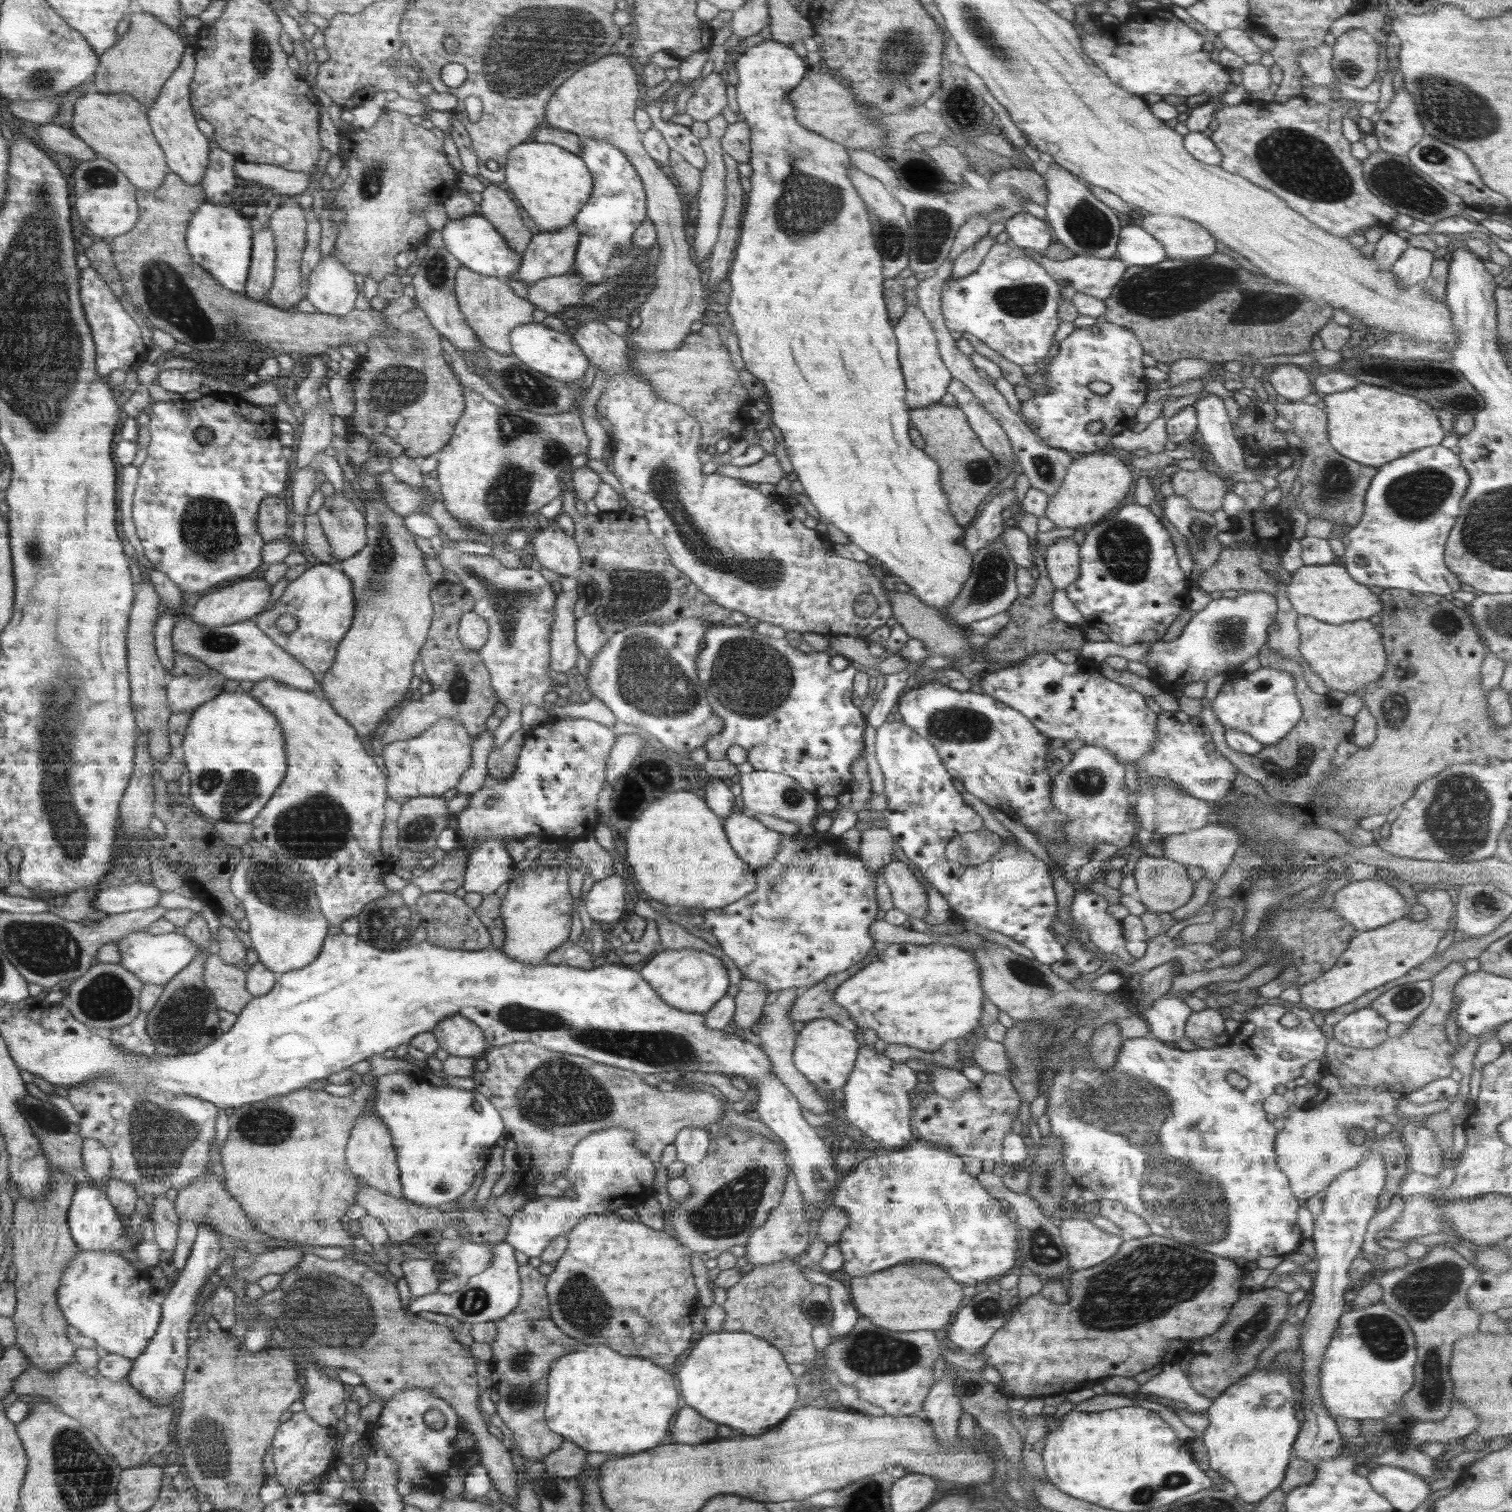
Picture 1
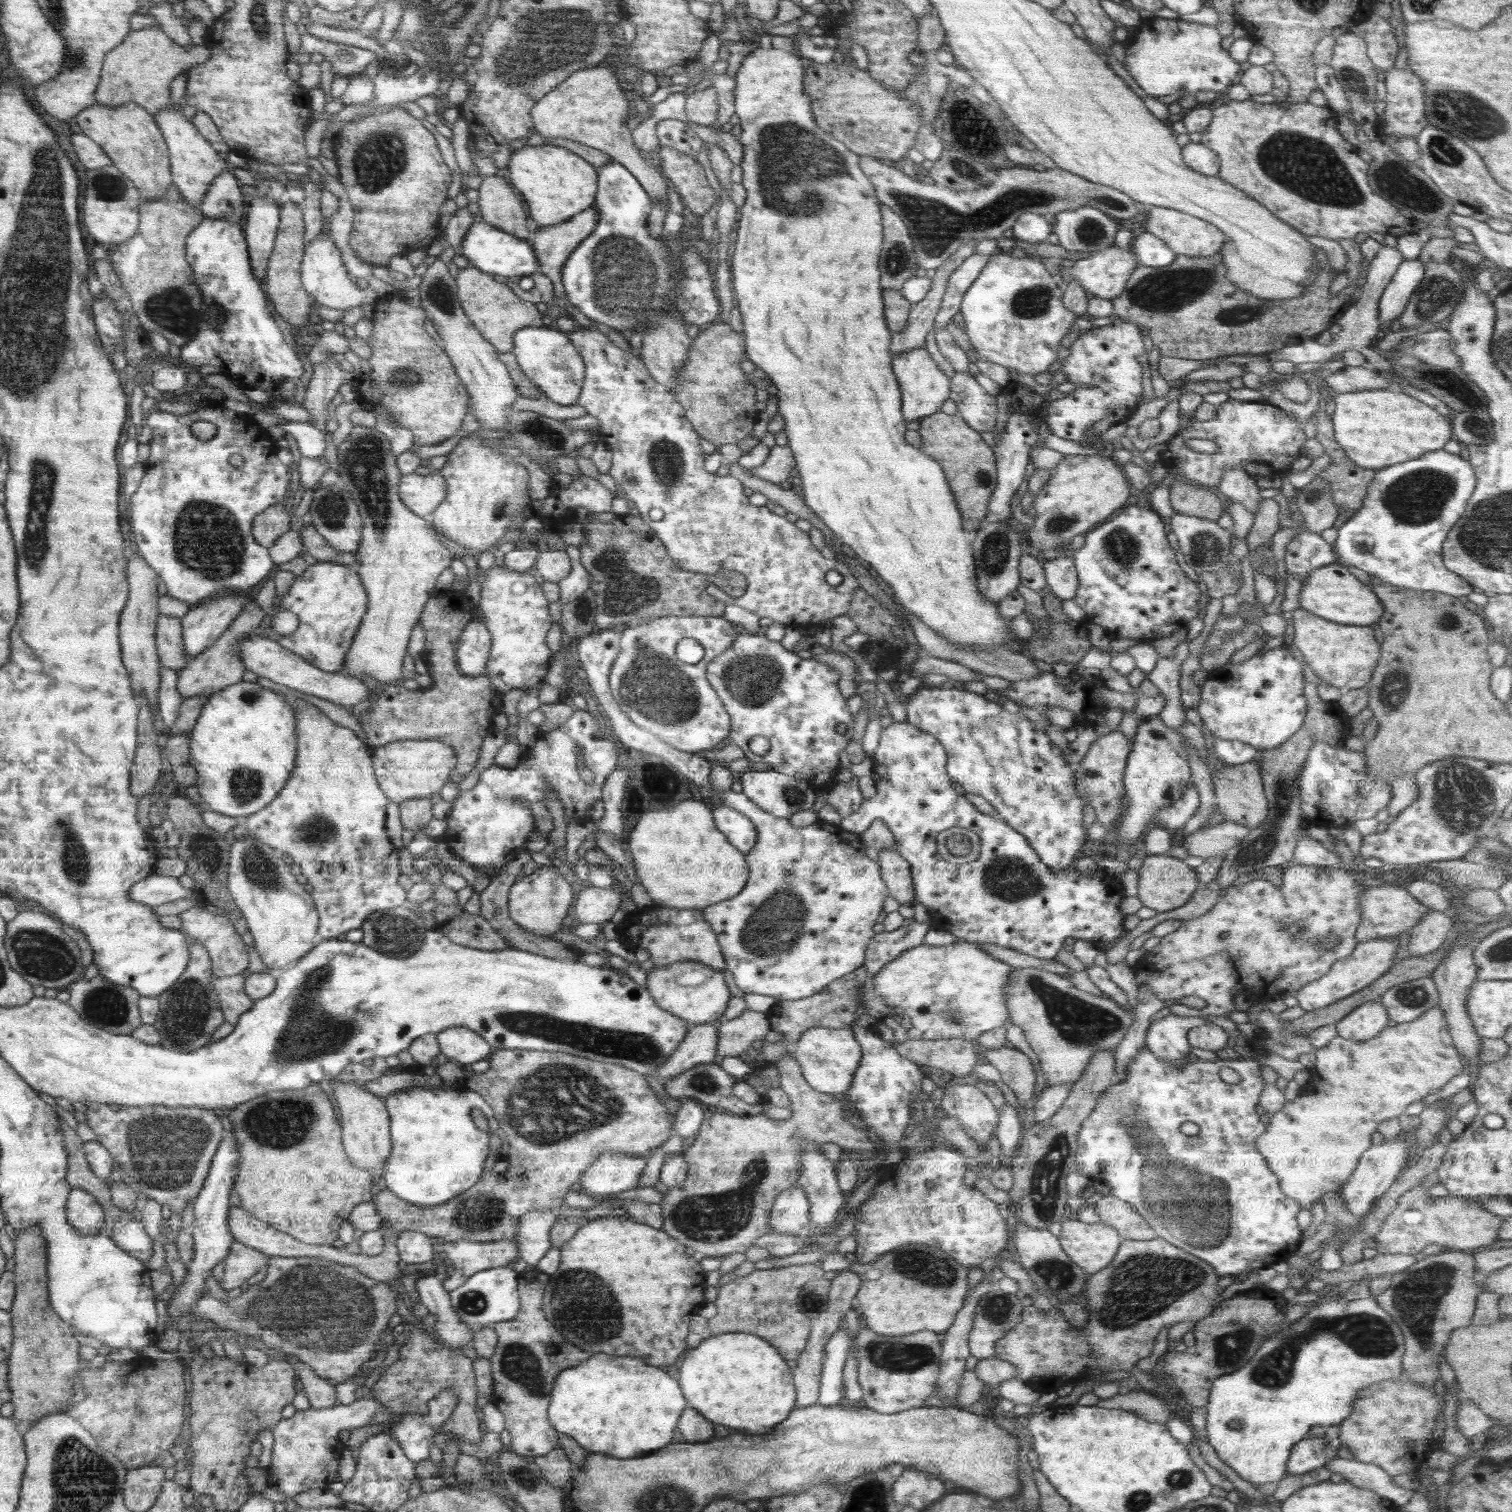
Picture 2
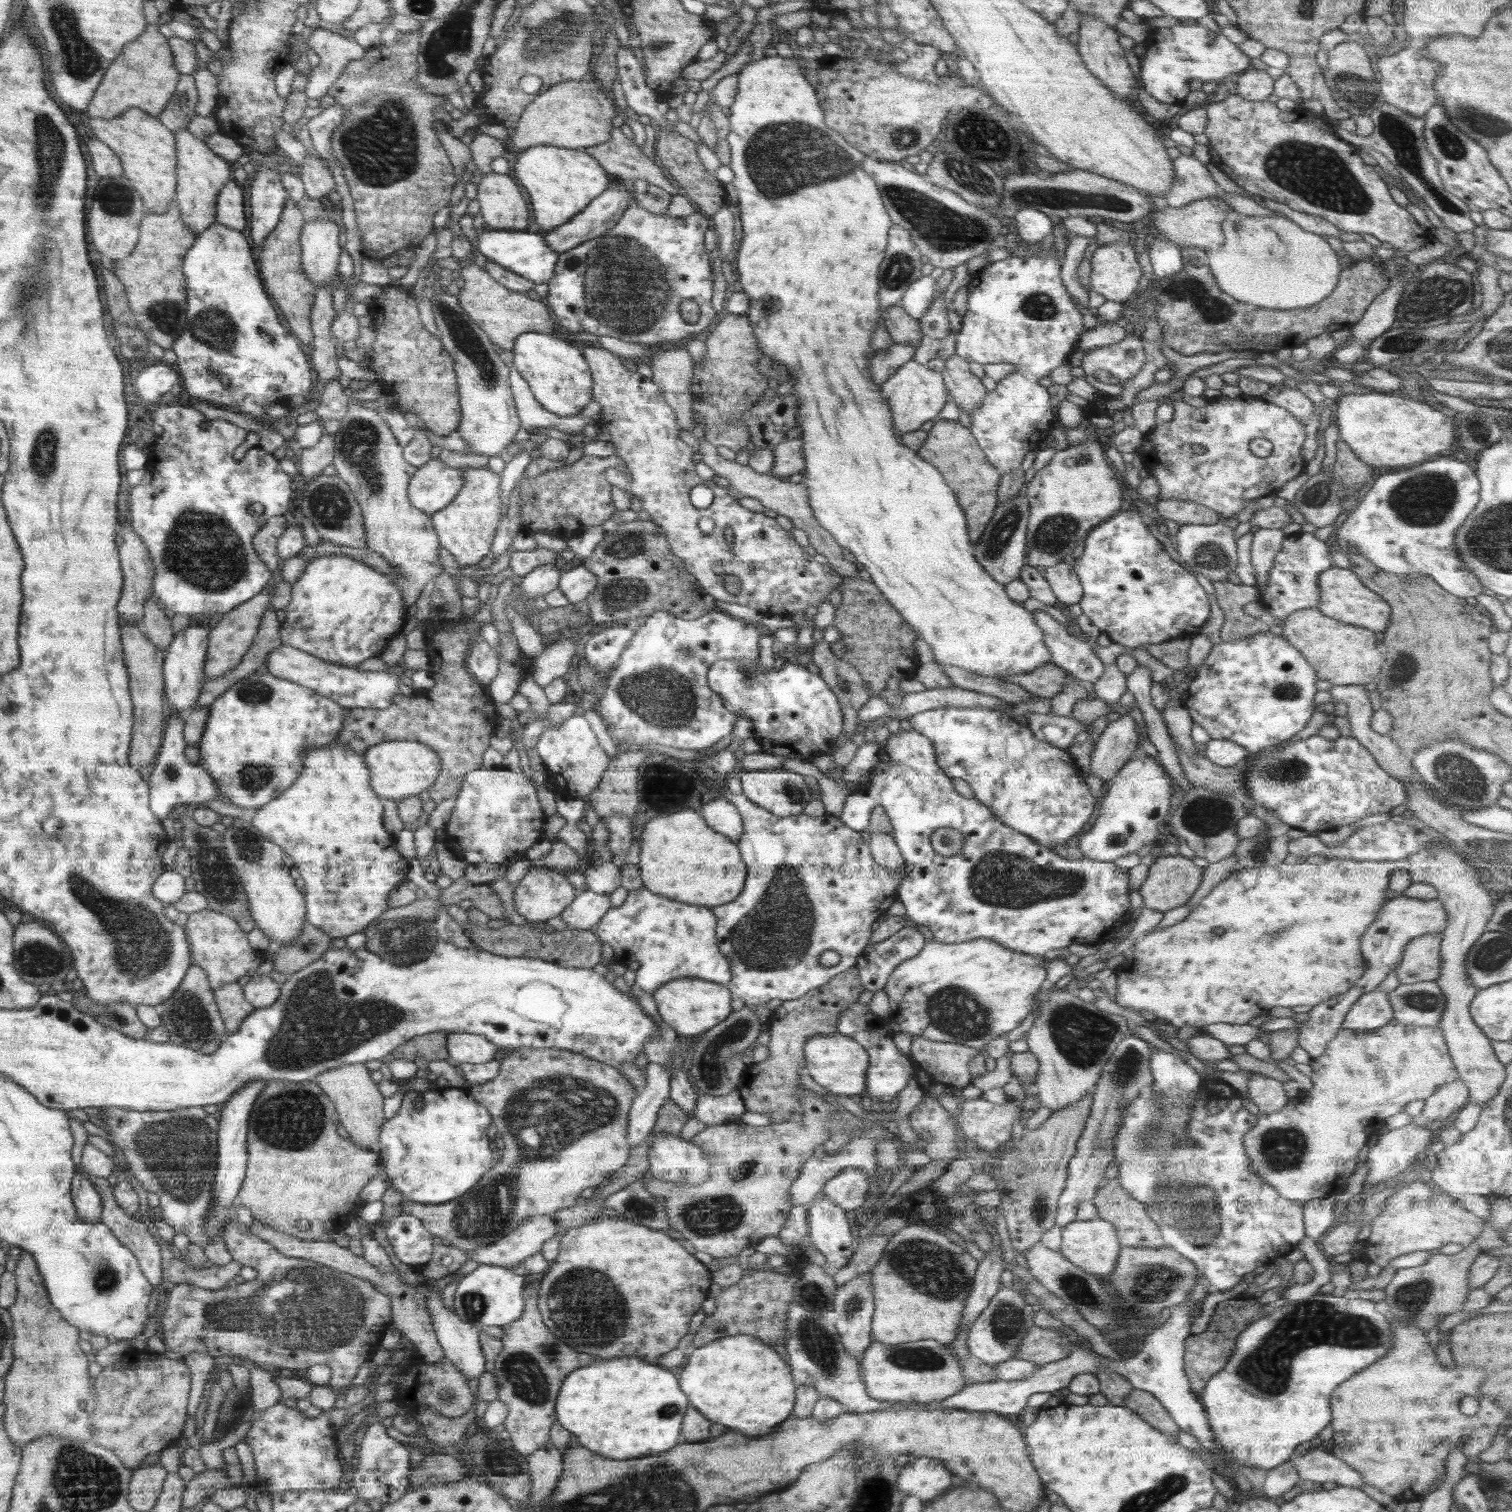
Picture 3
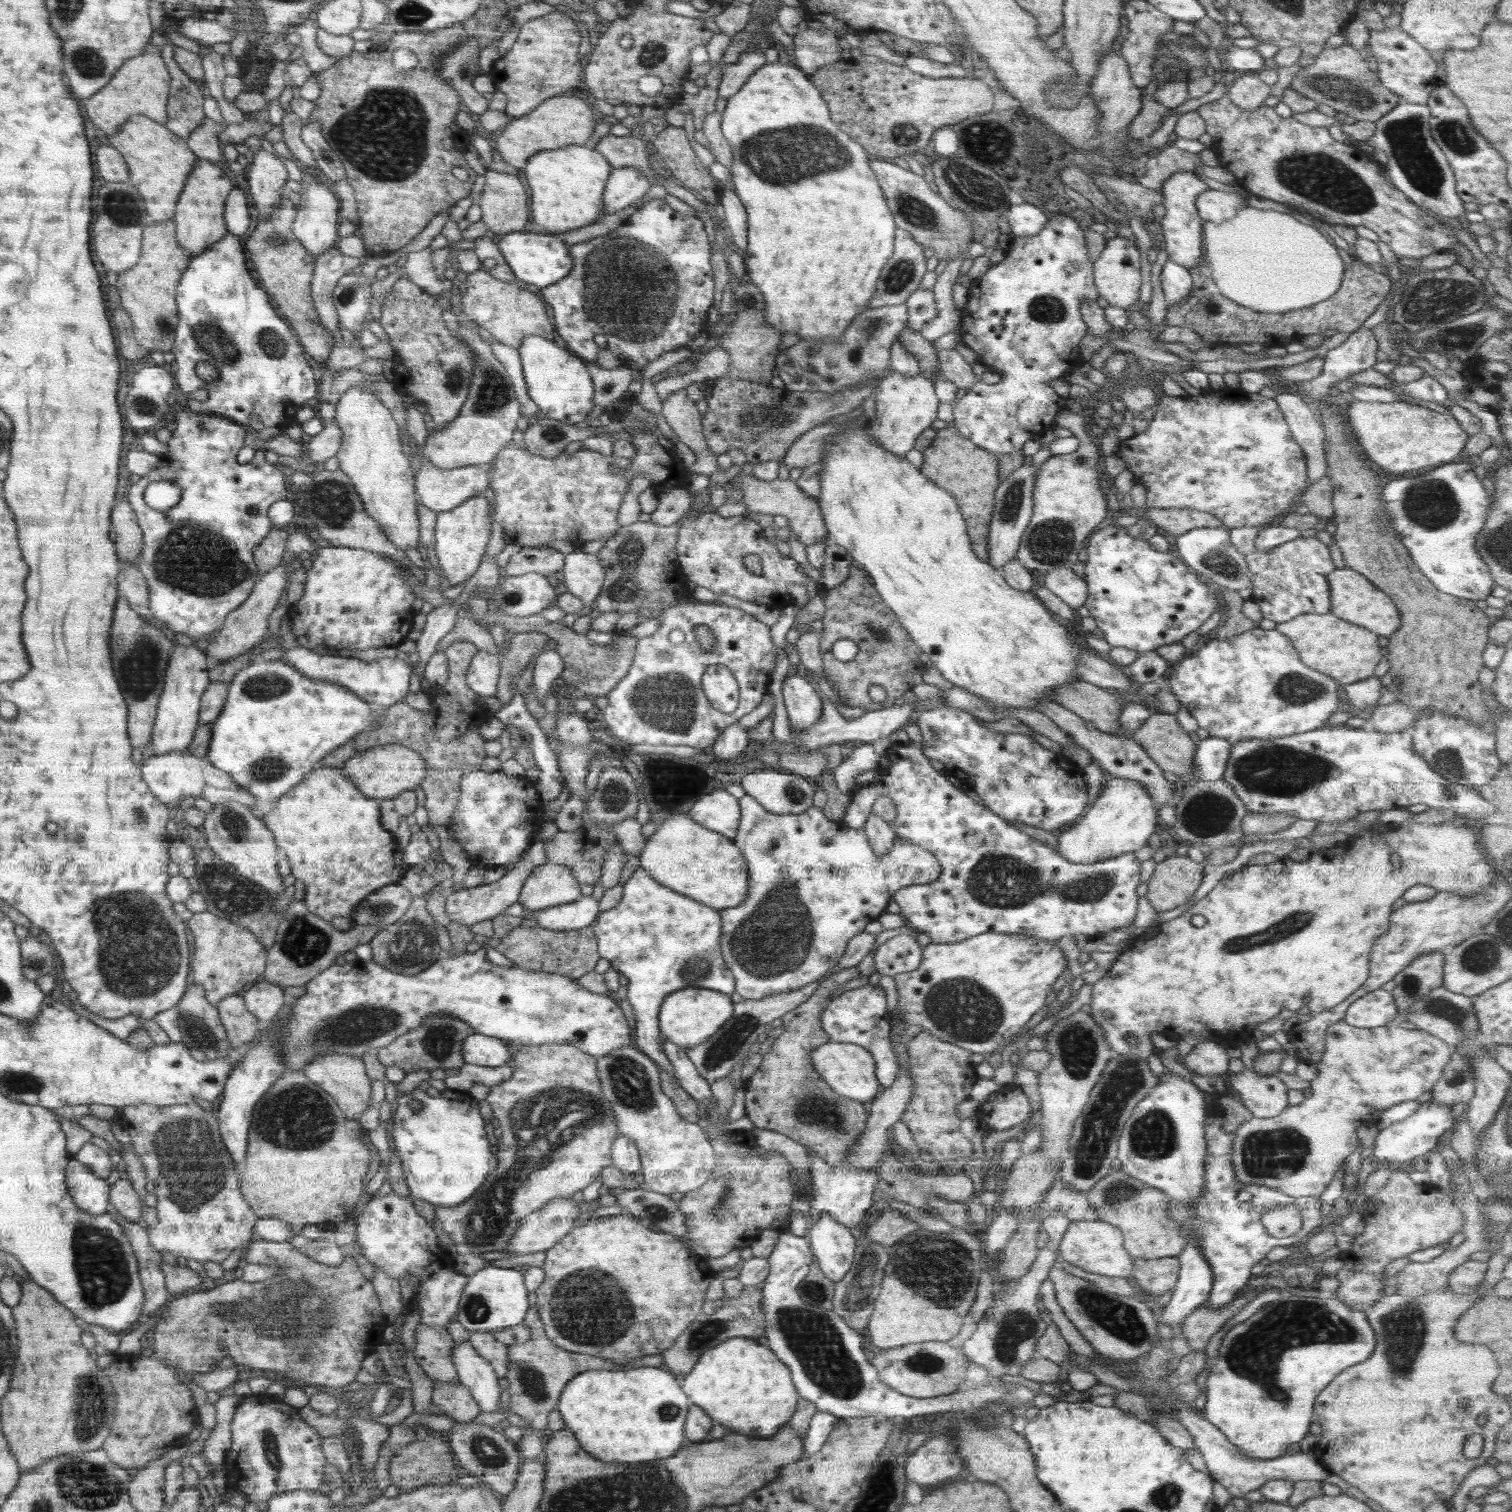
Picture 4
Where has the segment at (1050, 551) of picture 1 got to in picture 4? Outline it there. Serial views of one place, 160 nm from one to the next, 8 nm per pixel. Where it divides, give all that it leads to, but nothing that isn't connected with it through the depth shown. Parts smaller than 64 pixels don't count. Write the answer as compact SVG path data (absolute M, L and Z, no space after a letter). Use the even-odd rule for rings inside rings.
M1071 568L1049 570L1044 575L1044 586L1072 608L1081 607L1087 599L1086 581Z

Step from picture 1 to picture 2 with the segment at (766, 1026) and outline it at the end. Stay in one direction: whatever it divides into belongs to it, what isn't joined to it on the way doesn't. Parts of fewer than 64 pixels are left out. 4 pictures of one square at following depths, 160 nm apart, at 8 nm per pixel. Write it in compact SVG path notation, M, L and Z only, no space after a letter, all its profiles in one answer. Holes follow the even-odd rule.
M793 1055L781 1056L769 1065L776 1067L779 1072L779 1087L791 1100L792 1117L781 1122L770 1122L751 1115L735 1115L717 1109L710 1118L704 1119L696 1140L683 1153L689 1165L687 1180L680 1187L669 1189L669 1193L664 1195L660 1203L664 1217L662 1230L668 1230L672 1238L684 1242L684 1246L704 1254L705 1257L722 1258L735 1253L745 1254L756 1238L771 1232L768 1220L776 1198L783 1191L797 1185L796 1172L801 1155L799 1144L802 1141L821 1145L833 1143L842 1149L855 1150L859 1154L861 1151L868 1151L866 1156L880 1153L863 1127L859 1128L853 1120L842 1118L844 1107L841 1097L818 1092L806 1082Z

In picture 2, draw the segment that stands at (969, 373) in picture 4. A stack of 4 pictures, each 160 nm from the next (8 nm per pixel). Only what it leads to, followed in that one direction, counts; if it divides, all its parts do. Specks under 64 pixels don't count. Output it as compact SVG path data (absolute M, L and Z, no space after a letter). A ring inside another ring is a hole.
M955 372L954 376L949 379L949 387L951 390L949 398L956 403L957 414L966 421L966 424L976 432L992 431L996 426L996 415L998 414L996 397L987 393L969 373Z

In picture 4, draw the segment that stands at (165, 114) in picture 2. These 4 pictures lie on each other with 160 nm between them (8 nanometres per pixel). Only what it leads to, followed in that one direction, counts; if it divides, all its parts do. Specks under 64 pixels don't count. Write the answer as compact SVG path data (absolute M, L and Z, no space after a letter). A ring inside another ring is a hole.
M197 158L177 200L175 217L172 220L176 227L176 241L191 257L208 250L208 246L214 246L220 238L226 237L224 202L231 190L232 182L224 176L220 168L216 168L208 159Z

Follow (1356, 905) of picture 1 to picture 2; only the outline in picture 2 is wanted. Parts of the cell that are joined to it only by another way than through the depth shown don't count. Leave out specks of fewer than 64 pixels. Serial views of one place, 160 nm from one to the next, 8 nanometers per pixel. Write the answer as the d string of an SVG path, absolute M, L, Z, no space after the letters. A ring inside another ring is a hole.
M1387 884L1364 889L1359 894L1359 909L1361 921L1355 934L1358 943L1380 937L1399 938L1399 934L1411 930L1426 913L1434 911L1416 900L1405 888Z

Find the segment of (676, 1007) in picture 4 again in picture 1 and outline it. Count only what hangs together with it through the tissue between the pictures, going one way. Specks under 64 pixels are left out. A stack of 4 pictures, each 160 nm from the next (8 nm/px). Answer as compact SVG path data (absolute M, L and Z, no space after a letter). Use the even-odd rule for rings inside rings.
M691 947L677 950L659 949L659 954L648 961L640 974L669 1005L698 1014L706 1014L714 1008L730 986L728 972L720 958Z

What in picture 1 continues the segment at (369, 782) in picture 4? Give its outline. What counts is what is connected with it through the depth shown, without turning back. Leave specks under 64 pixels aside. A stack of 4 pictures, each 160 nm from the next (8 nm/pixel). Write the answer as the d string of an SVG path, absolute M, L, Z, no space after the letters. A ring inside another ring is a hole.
M442 718L426 733L408 741L384 746L383 760L388 771L388 794L402 804L417 796L437 796L452 790L472 764L472 740L460 720Z

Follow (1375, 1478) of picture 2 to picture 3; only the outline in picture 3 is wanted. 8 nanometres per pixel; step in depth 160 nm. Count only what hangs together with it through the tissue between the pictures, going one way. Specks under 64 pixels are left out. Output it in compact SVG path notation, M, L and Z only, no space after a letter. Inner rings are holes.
M1316 1447L1303 1454L1295 1453L1286 1463L1292 1464L1301 1479L1319 1483L1332 1481L1342 1486L1362 1488L1365 1484L1361 1472L1354 1472L1352 1466L1342 1461L1334 1453Z

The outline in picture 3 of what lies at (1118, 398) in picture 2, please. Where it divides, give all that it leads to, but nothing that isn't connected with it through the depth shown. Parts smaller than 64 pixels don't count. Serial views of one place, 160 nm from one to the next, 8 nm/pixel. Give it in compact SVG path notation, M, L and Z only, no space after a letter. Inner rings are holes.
M1128 334L1116 344L1089 349L1083 356L1084 360L1081 364L1086 382L1099 390L1103 398L1118 398L1122 394L1122 384L1138 375L1142 370L1146 357L1142 343L1140 336ZM1097 370L1106 370L1113 377L1118 378L1120 383L1100 382L1094 376Z

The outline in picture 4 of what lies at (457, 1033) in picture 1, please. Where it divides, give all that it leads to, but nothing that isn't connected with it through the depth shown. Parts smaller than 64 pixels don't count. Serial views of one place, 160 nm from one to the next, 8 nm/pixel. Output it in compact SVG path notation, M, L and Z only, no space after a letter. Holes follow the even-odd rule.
M480 1033L471 1034L463 1042L463 1059L466 1064L495 1067L506 1065L511 1054L503 1039L484 1036Z

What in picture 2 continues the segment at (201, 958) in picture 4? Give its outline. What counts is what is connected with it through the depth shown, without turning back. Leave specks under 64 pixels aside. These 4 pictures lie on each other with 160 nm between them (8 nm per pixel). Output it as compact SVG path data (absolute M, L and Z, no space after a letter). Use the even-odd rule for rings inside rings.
M196 906L179 914L181 929L188 933L194 941L200 941L211 958L211 972L214 977L242 975L244 970L252 970L252 954L248 954L248 942L244 942L244 934L236 930L230 919L215 915L205 907Z

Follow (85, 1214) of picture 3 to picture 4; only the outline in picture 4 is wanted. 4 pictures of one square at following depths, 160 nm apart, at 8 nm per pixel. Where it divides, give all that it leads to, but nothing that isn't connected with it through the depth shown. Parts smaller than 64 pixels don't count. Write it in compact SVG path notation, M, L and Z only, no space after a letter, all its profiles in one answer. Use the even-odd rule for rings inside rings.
M74 1158L67 1169L67 1183L75 1206L90 1215L105 1214L110 1205L111 1186Z

